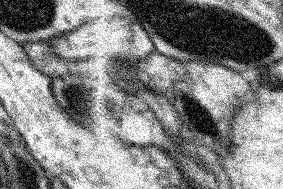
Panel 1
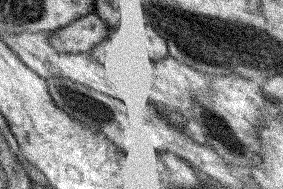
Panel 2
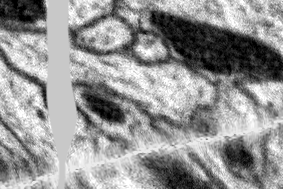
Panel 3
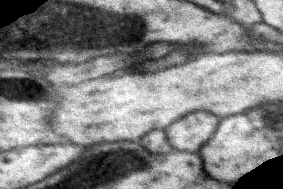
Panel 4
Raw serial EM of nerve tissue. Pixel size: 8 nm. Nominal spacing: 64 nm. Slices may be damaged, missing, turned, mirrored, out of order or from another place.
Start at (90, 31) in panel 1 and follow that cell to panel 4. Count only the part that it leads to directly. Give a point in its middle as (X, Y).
(188, 133)

